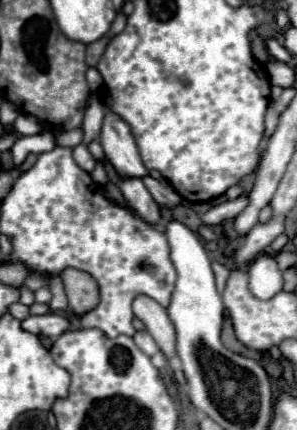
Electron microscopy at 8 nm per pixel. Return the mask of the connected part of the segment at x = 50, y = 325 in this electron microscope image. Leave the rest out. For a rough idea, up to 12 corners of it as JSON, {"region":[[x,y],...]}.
{"region":[[37,315],[23,321],[35,335],[59,337],[71,329],[65,315]]}

